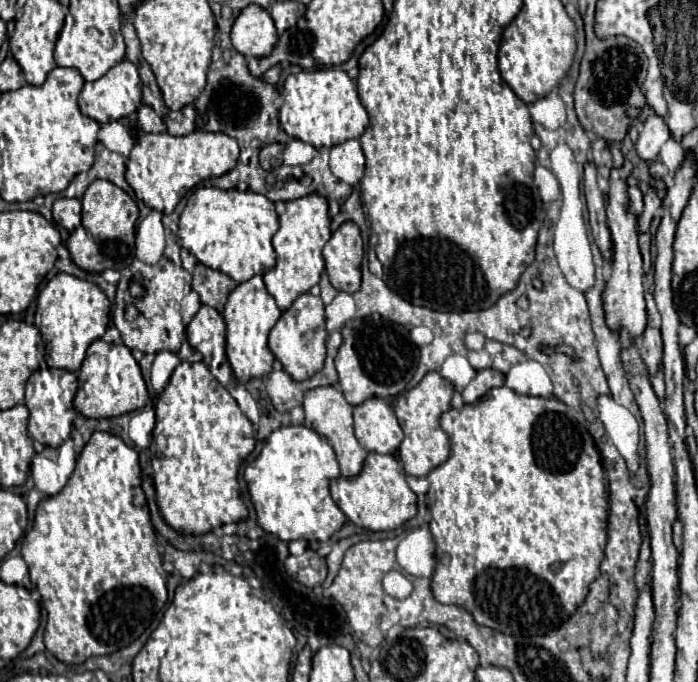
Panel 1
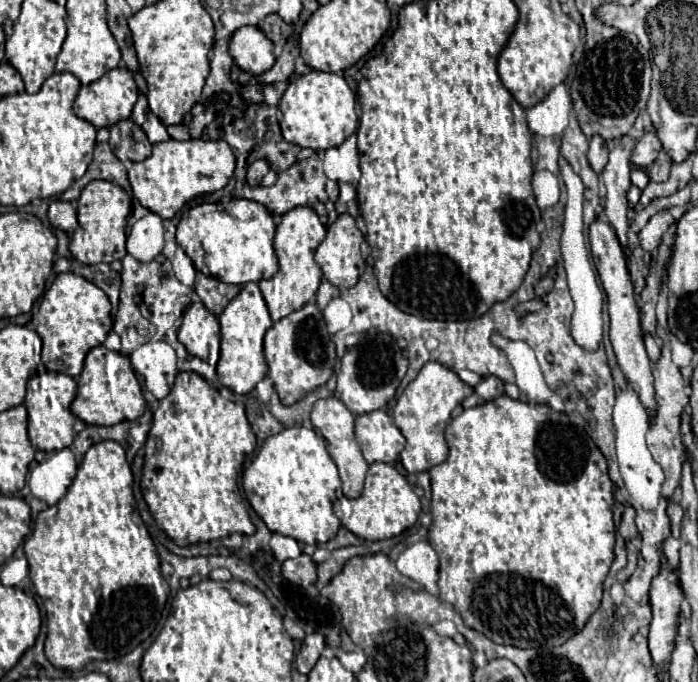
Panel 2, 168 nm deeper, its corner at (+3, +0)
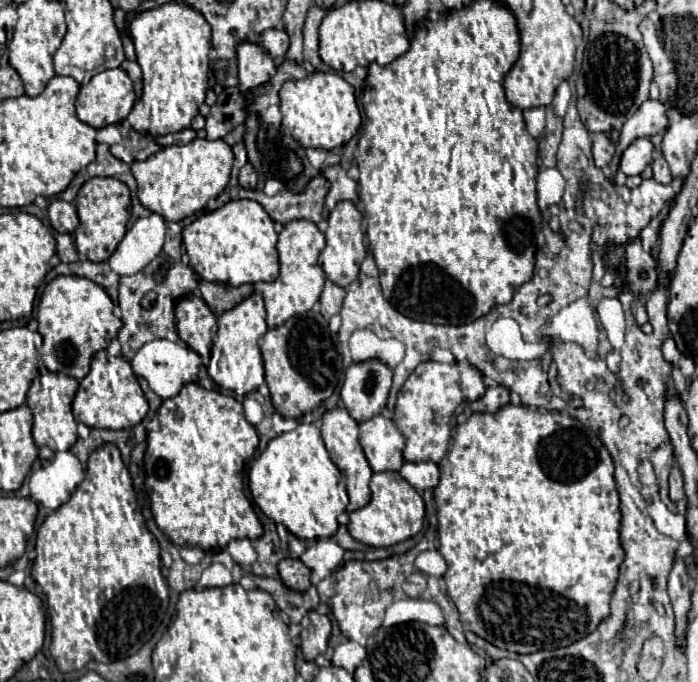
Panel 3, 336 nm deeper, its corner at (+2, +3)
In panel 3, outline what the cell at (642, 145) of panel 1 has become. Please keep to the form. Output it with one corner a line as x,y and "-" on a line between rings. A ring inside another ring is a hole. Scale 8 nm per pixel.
638,138
634,140
620,156
620,164
618,170
624,172
626,176
634,176
640,174
650,162
652,162
652,142
648,138

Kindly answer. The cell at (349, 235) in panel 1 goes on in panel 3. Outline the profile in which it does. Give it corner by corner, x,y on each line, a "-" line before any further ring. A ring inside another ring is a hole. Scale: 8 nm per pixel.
348,200
336,204
336,208
328,216
328,230
324,236
326,236
326,248
320,252
320,266
334,284
346,288
348,284
352,284
352,280
356,280
360,272
360,264
366,256
360,210

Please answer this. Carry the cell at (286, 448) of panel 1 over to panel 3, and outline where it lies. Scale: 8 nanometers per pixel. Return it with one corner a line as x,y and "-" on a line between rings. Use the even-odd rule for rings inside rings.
318,423
298,424
298,428
276,436
254,462
248,486
254,502
274,522
284,524
302,540
330,538
336,534
338,516
346,510
348,494
340,470
328,456

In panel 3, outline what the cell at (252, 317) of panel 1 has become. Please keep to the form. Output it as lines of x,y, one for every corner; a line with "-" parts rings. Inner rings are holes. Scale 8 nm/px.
252,294
250,298
242,300
232,310
224,312
218,318
218,332
216,332
216,344
212,348
212,360
208,364
210,378
226,390
236,392
238,396
244,396
258,386
264,384
264,364
262,354
258,348
258,340
268,332
266,326
266,310
264,300
260,294

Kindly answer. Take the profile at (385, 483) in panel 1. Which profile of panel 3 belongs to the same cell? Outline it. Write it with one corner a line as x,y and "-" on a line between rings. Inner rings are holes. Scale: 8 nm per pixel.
378,472
370,480
372,500
368,506
356,510
350,514
348,532
354,540
374,546
374,548
386,548
398,542
404,542
412,536
416,536
424,526
424,500
422,496
400,478
398,472

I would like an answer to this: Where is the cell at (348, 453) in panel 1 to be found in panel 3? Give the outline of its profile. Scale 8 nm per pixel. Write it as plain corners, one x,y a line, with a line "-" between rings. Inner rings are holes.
334,408
334,410
326,412
322,418
322,438
330,452
332,462
338,466
338,470
342,472
342,476
346,480
346,490
350,496
350,504
348,504
346,512
354,512
356,508
362,508
364,504
368,504
368,500
370,500
368,482
372,478
372,468
358,442
358,422
348,414
346,408

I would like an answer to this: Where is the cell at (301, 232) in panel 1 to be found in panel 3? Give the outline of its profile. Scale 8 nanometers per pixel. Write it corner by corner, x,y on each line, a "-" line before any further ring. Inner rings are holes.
292,220
284,226
284,230
278,236
278,252
280,252
280,276
276,282
258,282
254,284
256,292
264,298
266,304
266,322
268,328
278,328
284,324
288,318
296,314
304,314
312,310
312,306
318,302
326,274
318,266
318,254
326,246
324,234
316,228
314,222
308,220

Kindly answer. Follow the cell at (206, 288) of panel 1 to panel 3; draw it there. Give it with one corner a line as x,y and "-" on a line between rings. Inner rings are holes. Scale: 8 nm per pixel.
200,282
200,292
202,298
206,300
206,304
210,306
210,310
220,316
222,312
234,308
236,304
240,304
244,298
248,298
254,288
252,284
242,284
242,286
226,286
226,284
218,284
218,282

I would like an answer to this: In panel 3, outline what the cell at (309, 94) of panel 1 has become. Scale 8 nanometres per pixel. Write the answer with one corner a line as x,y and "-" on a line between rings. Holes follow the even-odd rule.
314,72
302,80
288,80
280,88
282,128
304,148
332,150
344,146
359,131
362,118
354,88
338,74

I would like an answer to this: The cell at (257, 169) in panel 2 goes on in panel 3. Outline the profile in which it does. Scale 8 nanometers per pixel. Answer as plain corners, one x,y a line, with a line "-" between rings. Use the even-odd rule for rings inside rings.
250,164
242,166
240,176
238,176
238,182
240,182
240,186
242,186
242,188
246,188
246,190
254,190
254,188
256,188
258,178
256,178
256,172
254,172
254,168
252,168

